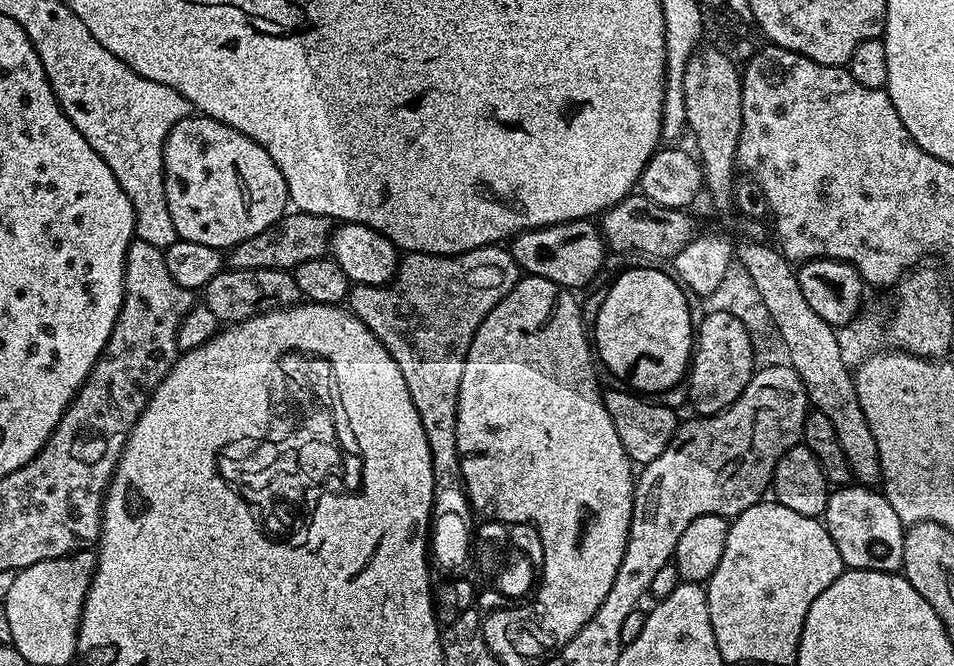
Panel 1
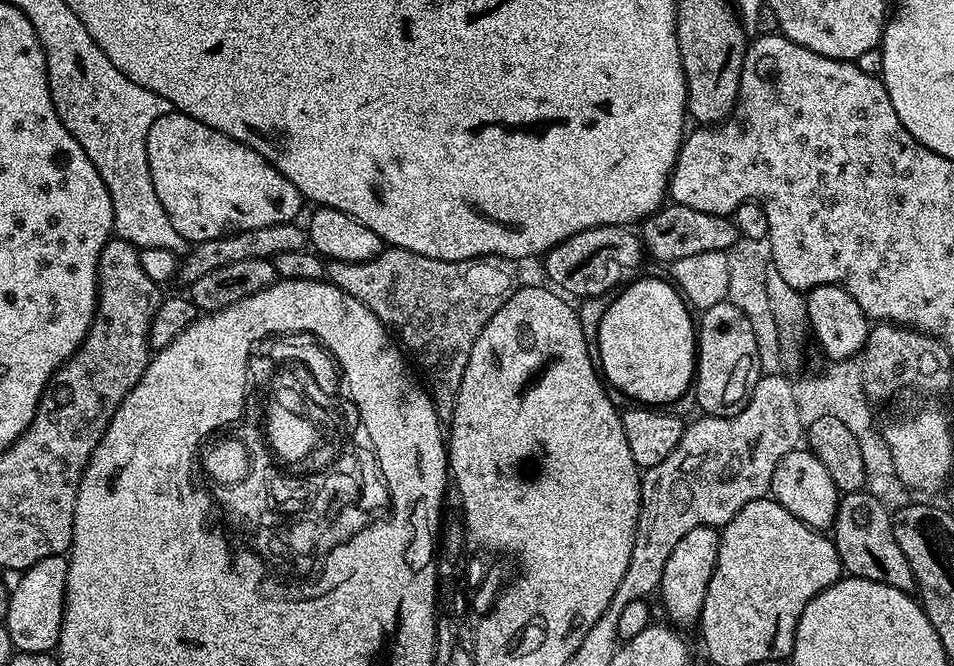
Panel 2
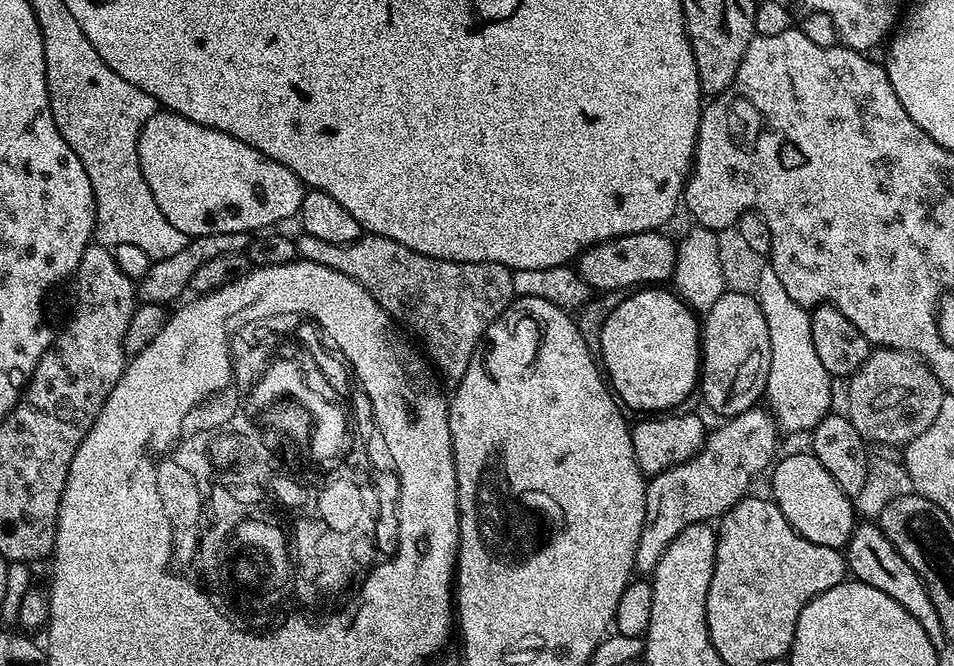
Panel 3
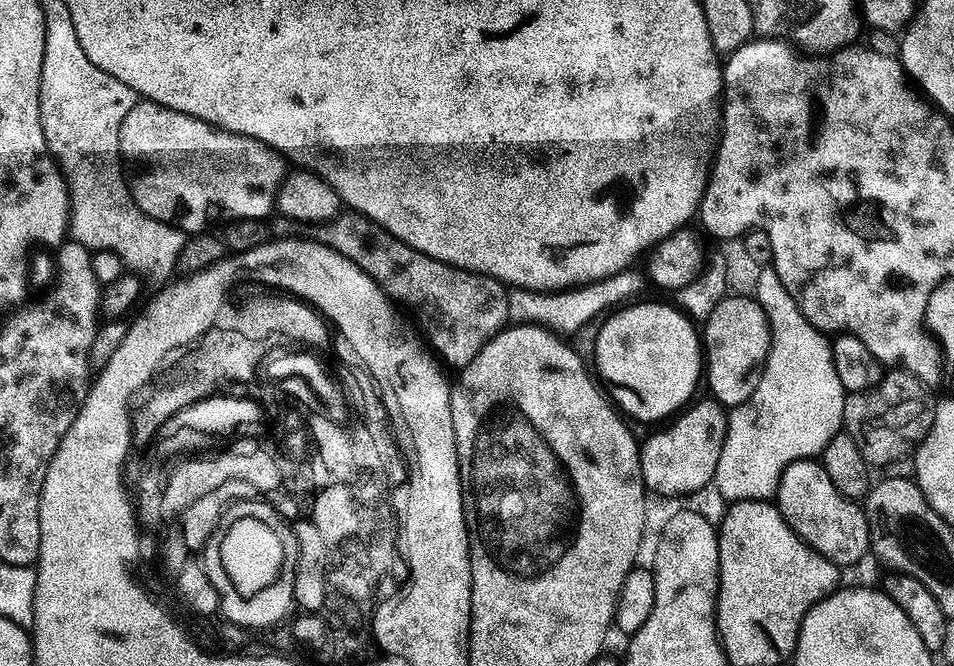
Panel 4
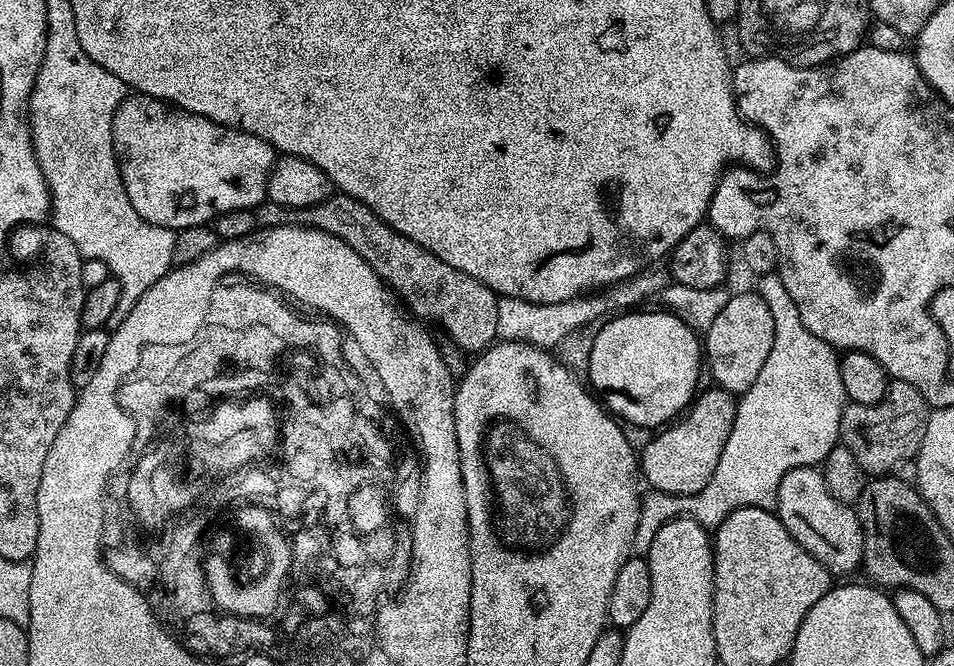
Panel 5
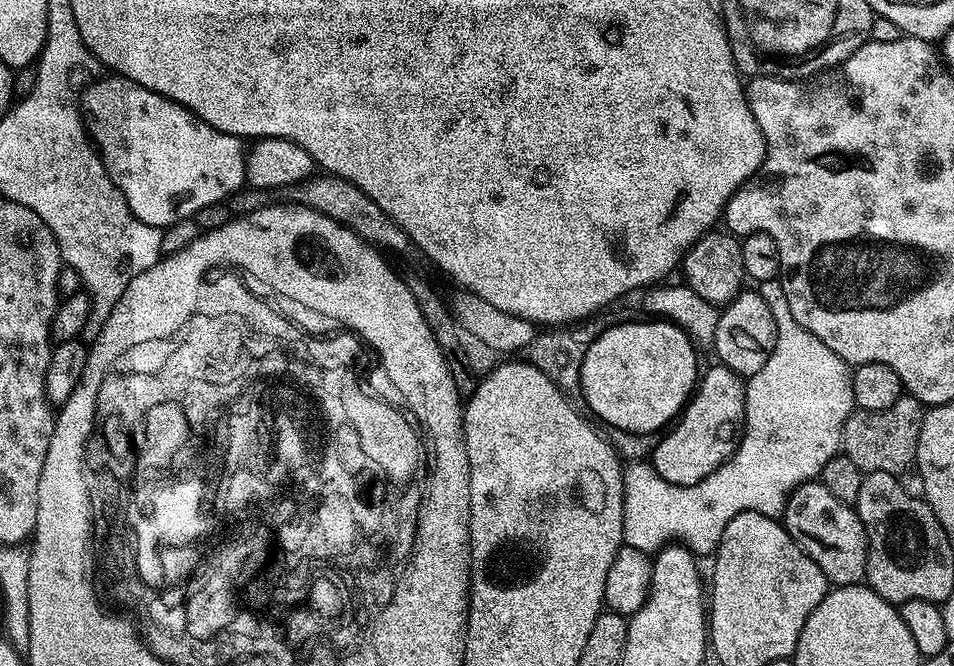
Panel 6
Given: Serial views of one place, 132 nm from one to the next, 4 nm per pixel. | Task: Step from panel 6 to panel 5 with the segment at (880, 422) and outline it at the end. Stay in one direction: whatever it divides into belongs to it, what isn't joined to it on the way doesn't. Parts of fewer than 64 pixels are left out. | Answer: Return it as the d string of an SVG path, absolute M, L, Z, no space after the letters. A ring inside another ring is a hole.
M893 379L882 402L874 406L845 403L840 419L839 443L858 458L858 466L862 466L869 477L895 473L899 464L915 461L926 434L929 411L930 405L917 388L910 386L910 382Z

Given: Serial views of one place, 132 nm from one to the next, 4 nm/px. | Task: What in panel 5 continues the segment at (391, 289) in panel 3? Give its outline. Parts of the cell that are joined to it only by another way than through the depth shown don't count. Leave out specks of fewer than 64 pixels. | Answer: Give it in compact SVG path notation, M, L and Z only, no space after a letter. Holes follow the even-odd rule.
M333 194L309 208L295 208L294 206L282 206L278 202L265 199L256 205L256 223L262 228L273 228L283 224L300 225L303 228L317 228L326 234L334 234L334 238L342 238L358 258L362 258L378 274L380 279L392 289L393 293L402 301L405 309L413 317L421 321L433 320L436 324L444 327L444 332L460 348L465 348L471 354L479 354L489 347L497 339L496 325L498 317L499 302L496 293L491 292L485 284L478 282L478 278L470 278L470 274L462 274L462 270L454 270L447 262L442 262L438 254L434 254L428 248L418 246L410 238L398 234L398 230L391 228L370 206L366 206L361 200L353 196Z

